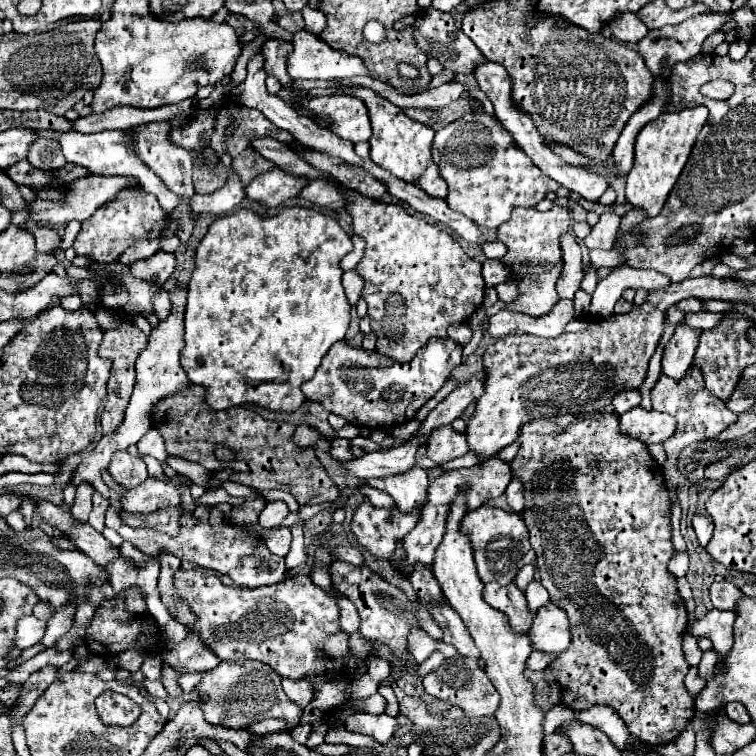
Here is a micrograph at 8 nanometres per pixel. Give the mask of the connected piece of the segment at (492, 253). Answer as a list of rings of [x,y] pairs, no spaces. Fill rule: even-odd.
[[[491,241],[491,243],[485,243],[485,245],[481,245],[481,249],[483,249],[483,253],[485,253],[485,257],[487,259],[501,259],[503,255],[505,255],[505,245],[503,243],[499,243],[499,241]]]

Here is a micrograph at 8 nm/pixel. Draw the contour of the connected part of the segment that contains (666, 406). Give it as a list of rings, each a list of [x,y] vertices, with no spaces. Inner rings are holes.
[[[689,369],[687,377],[683,381],[673,381],[669,377],[659,377],[659,381],[655,383],[653,391],[651,391],[651,399],[653,399],[653,409],[655,411],[663,411],[663,413],[671,413],[677,419],[677,431],[671,439],[667,439],[663,443],[665,451],[667,451],[667,463],[663,465],[663,473],[667,483],[677,489],[679,485],[685,485],[687,479],[683,477],[683,473],[677,471],[677,457],[681,453],[683,447],[687,447],[689,443],[695,441],[705,441],[705,439],[713,439],[717,437],[721,431],[725,431],[731,423],[737,421],[737,413],[729,411],[727,405],[713,397],[711,393],[705,391],[703,387],[703,379],[701,379],[701,371],[699,369]],[[667,385],[671,385],[671,389],[667,389]]]

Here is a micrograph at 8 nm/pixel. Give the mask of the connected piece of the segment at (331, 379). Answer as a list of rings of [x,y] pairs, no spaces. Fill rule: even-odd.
[[[437,339],[429,341],[413,361],[399,365],[375,351],[355,349],[347,341],[337,341],[325,355],[313,379],[309,379],[301,389],[307,399],[321,403],[329,413],[341,415],[357,427],[395,427],[413,419],[419,407],[429,401],[439,387],[443,387],[451,371],[461,363],[461,355],[463,349],[451,339]]]

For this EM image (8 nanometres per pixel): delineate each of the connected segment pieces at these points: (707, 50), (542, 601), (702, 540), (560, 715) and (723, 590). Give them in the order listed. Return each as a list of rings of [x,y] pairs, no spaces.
[[[718,32],[710,35],[703,42],[702,54],[714,54],[716,47],[725,40],[725,34],[723,32]]]
[[[531,581],[525,591],[525,597],[528,602],[528,606],[537,611],[539,607],[547,605],[549,603],[549,593],[545,591],[545,587],[541,585],[540,581]]]
[[[695,515],[693,517],[693,529],[697,533],[697,539],[699,539],[699,545],[705,547],[711,539],[711,533],[713,533],[713,521],[709,517],[701,517],[701,515]]]
[[[555,705],[555,707],[549,709],[547,715],[545,715],[545,721],[543,721],[545,735],[555,732],[561,723],[571,721],[571,719],[573,719],[571,709],[567,709],[567,707],[563,707],[563,705]]]
[[[719,581],[713,583],[709,587],[711,593],[711,603],[717,609],[725,609],[725,611],[733,611],[737,607],[737,601],[743,597],[743,593],[729,581]]]

